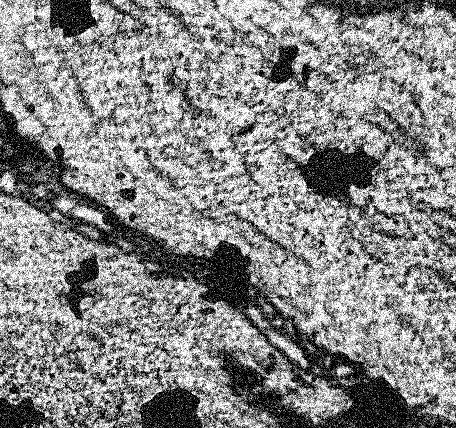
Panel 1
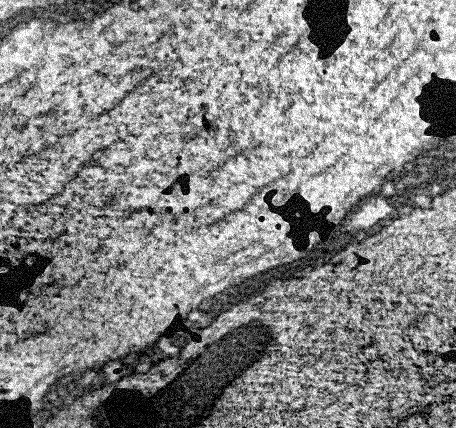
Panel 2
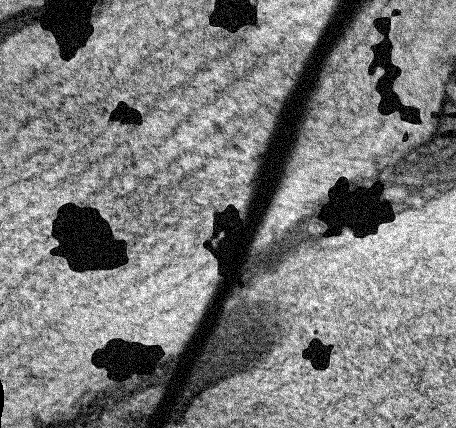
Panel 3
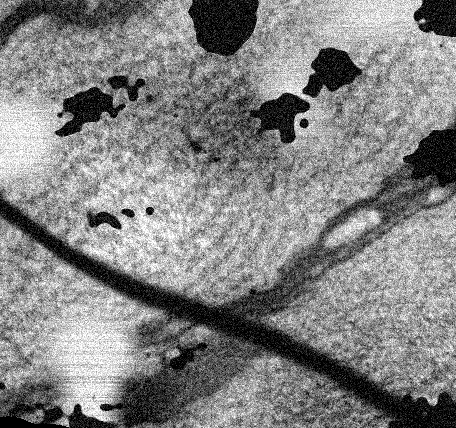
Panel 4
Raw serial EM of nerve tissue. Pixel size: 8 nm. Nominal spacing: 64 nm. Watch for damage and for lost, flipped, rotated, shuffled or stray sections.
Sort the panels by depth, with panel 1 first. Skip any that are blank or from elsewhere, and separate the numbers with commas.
1, 4, 2, 3

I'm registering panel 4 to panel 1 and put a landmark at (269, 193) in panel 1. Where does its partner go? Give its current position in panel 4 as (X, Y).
(176, 228)

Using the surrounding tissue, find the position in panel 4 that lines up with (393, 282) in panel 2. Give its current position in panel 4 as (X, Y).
(388, 300)

